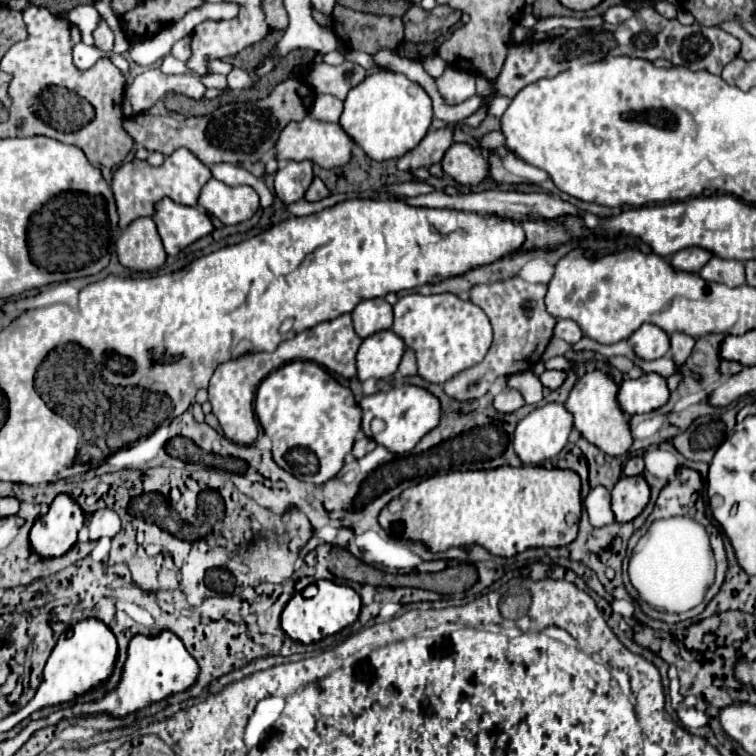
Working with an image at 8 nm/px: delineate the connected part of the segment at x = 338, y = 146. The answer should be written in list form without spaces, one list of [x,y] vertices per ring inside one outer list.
[[[306,116],[300,124],[288,124],[280,134],[276,144],[276,158],[278,160],[310,160],[322,168],[338,168],[352,160],[352,152],[356,142],[342,130],[340,124],[320,122],[312,116]]]

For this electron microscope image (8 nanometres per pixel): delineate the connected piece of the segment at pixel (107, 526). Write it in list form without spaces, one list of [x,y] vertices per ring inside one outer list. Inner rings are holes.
[[[98,510],[92,514],[88,524],[90,540],[100,540],[104,536],[114,538],[120,532],[120,518],[112,510]]]

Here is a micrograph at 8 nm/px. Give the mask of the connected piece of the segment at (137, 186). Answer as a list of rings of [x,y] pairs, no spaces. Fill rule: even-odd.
[[[188,148],[176,150],[172,156],[166,158],[166,162],[158,168],[150,166],[144,160],[132,160],[116,170],[112,180],[112,190],[116,196],[118,216],[120,216],[120,228],[128,226],[132,220],[154,214],[154,204],[162,200],[164,196],[172,198],[178,204],[184,206],[196,206],[202,186],[212,178],[212,172],[206,164],[202,164]]]

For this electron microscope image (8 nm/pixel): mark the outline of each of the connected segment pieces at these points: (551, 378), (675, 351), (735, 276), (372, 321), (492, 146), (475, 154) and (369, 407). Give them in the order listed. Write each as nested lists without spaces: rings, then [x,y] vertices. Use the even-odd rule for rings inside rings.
[[[544,370],[538,378],[540,378],[540,382],[542,382],[542,386],[544,386],[544,388],[556,390],[556,388],[564,382],[566,374],[564,374],[562,370]]]
[[[672,334],[670,336],[670,350],[672,350],[672,358],[674,358],[674,362],[680,366],[680,364],[684,364],[686,362],[686,358],[692,354],[692,348],[694,348],[694,344],[696,344],[696,340],[692,338],[692,336],[688,336],[688,334]]]
[[[712,256],[710,262],[700,270],[700,276],[710,282],[720,282],[726,286],[742,286],[744,280],[744,262],[740,260],[722,260]]]
[[[384,298],[364,300],[352,310],[352,320],[356,334],[364,340],[376,332],[392,328],[392,306]]]
[[[500,130],[488,132],[488,134],[482,136],[478,142],[480,142],[480,148],[484,150],[484,154],[488,154],[488,152],[492,152],[492,150],[498,150],[498,148],[508,150],[508,148],[506,148],[506,138],[504,138],[504,134],[502,134]]]
[[[454,142],[444,154],[440,164],[448,176],[452,176],[458,184],[464,186],[476,186],[488,176],[488,170],[484,166],[484,156],[470,144]]]
[[[396,386],[388,392],[376,392],[372,396],[364,396],[358,402],[360,410],[362,410],[362,432],[370,438],[374,438],[380,446],[384,446],[386,450],[390,450],[392,454],[406,454],[410,452],[424,434],[428,434],[432,428],[436,428],[438,420],[440,420],[440,402],[436,400],[436,396],[432,396],[430,392],[426,392],[424,388],[418,386]],[[374,418],[384,420],[386,428],[372,436],[370,434],[370,422]]]

